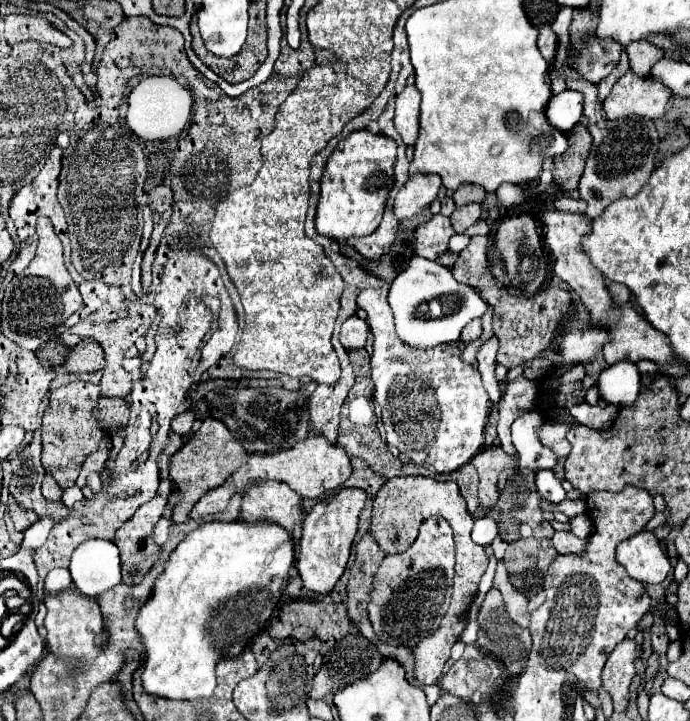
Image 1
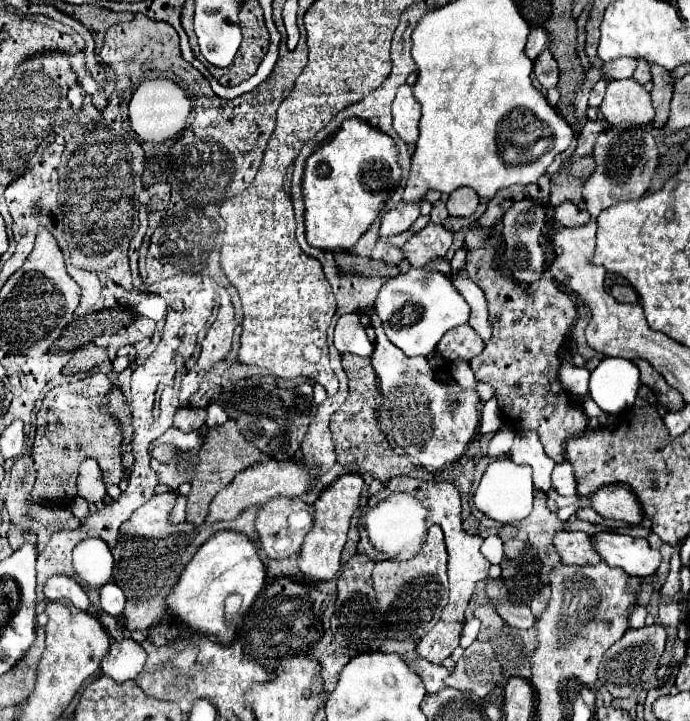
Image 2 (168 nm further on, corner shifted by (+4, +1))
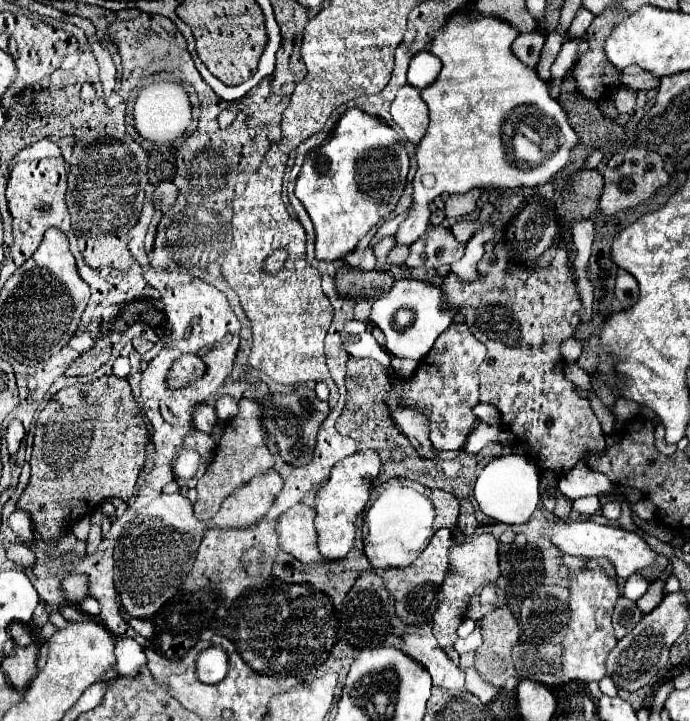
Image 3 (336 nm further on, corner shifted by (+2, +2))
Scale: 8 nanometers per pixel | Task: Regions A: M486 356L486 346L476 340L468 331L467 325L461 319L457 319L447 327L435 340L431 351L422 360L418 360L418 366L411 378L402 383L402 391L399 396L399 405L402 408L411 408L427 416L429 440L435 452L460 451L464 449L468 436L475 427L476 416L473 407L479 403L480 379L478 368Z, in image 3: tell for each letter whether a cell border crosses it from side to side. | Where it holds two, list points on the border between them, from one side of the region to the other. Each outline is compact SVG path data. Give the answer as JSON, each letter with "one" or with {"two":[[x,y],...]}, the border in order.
{"A":"one"}

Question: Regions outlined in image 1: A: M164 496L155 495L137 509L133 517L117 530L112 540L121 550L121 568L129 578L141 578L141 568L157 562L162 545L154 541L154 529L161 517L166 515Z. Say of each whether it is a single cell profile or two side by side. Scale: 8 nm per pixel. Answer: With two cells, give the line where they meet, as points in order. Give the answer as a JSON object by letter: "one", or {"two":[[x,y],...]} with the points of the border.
{"A":"one"}

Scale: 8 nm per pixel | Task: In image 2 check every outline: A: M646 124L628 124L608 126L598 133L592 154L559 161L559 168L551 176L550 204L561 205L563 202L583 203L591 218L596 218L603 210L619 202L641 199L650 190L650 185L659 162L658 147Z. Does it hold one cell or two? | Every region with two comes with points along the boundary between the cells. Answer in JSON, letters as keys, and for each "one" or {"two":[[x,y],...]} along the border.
{"A":{"two":[[592,154],[591,156],[595,163],[594,168],[581,182],[582,202]]}}

